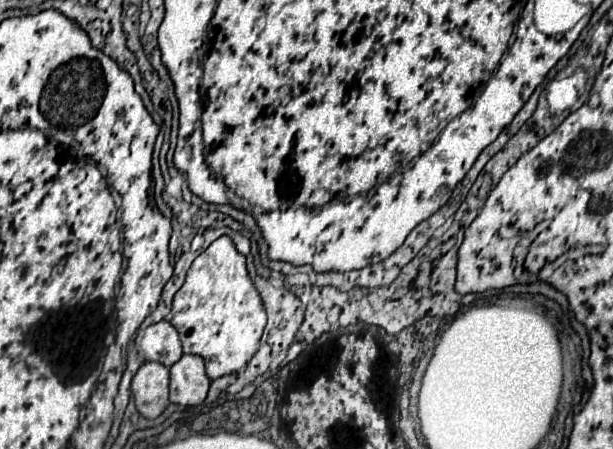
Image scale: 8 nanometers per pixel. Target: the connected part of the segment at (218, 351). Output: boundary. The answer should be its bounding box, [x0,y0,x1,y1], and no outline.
[170,236,266,380]

